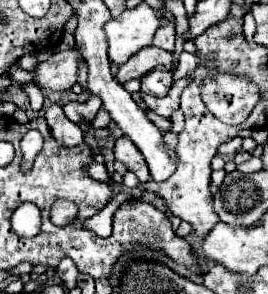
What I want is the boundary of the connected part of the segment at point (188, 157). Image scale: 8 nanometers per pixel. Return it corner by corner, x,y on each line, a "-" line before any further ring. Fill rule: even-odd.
194,78
182,92
180,98
180,106
184,108
184,130
178,134
178,144
174,148
174,152
178,154
178,168
176,172
164,180
164,182
156,183
150,180
146,183
141,183
142,190
150,190
156,192
160,198
164,198
168,210
176,216
180,216
182,220
190,222
192,228
196,230
198,236
204,236
216,222
216,212
212,208
212,194
210,194
210,174
212,174
212,158
218,152
220,144
230,142
234,136
240,134
242,126
228,126
224,122
220,122
202,102
202,94
200,94
200,84
202,80

